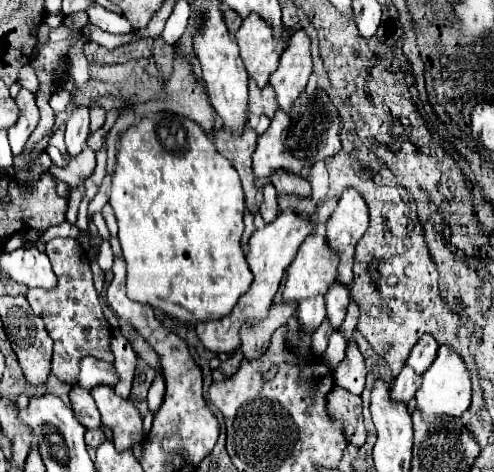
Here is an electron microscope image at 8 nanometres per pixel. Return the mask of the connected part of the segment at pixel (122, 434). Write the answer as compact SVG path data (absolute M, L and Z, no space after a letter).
M106 384L94 386L90 392L100 410L102 424L114 432L112 442L118 450L128 450L142 442L142 418L130 400L120 398L114 388Z

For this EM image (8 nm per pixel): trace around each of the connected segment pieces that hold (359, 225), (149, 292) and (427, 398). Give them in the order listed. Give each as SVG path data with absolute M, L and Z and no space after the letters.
M344 190L338 206L326 222L326 240L330 250L338 254L338 282L350 288L354 248L368 228L368 208L356 190Z
M160 112L132 124L120 136L110 206L114 208L120 228L118 238L128 272L126 288L132 300L160 308L170 318L194 326L196 322L218 320L230 314L238 298L252 284L252 272L240 248L244 230L244 190L240 176L194 120L172 112Z
M440 346L436 360L422 374L422 388L416 392L416 410L422 414L424 422L430 422L440 416L458 418L468 410L470 398L472 398L470 374L468 374L462 358L454 350L448 350L448 346Z

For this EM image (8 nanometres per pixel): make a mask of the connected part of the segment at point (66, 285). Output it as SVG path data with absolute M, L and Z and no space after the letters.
M54 238L46 242L46 254L52 262L54 274L58 276L58 284L52 290L30 288L26 298L32 310L44 320L48 334L54 340L54 356L52 356L52 374L64 382L76 384L78 378L78 360L84 356L94 356L104 362L114 362L114 354L110 350L112 328L102 314L102 306L94 288L94 276L90 270L90 262L86 258L84 248L76 238Z

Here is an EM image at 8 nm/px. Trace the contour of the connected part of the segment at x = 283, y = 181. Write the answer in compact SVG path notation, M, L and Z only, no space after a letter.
M274 174L272 184L278 194L296 194L296 196L304 196L304 198L312 196L310 182L300 178L298 174Z

